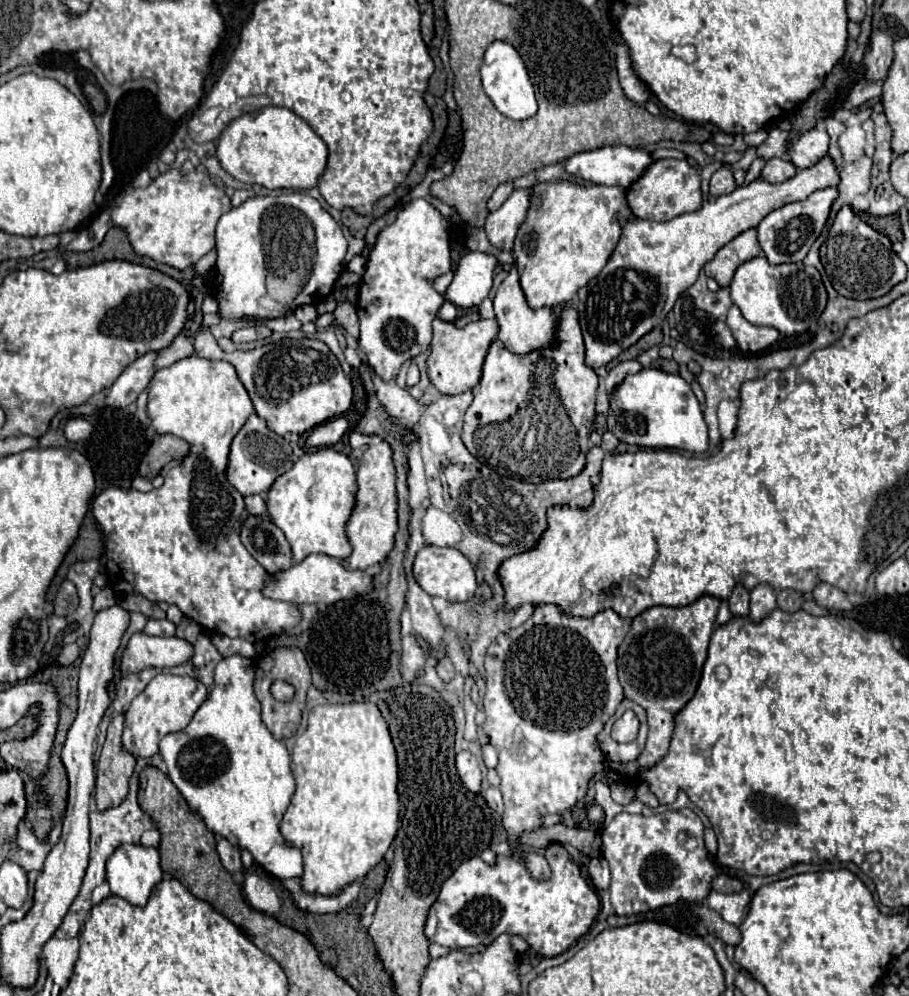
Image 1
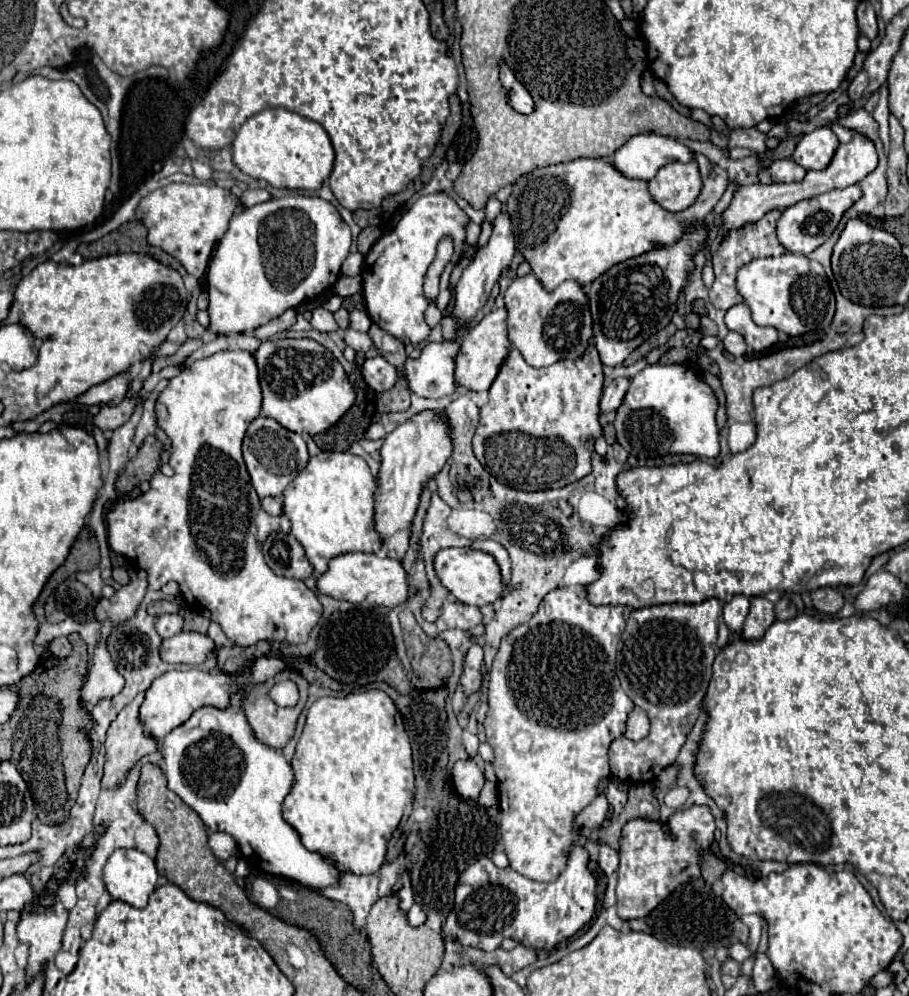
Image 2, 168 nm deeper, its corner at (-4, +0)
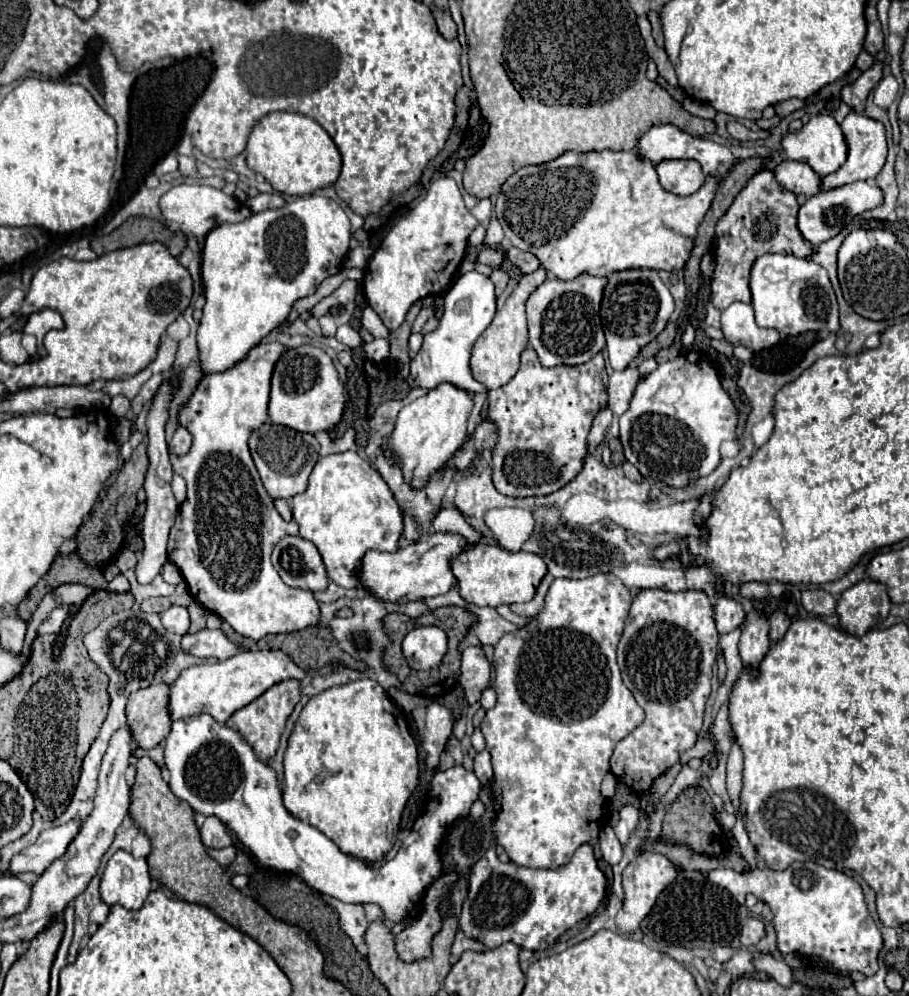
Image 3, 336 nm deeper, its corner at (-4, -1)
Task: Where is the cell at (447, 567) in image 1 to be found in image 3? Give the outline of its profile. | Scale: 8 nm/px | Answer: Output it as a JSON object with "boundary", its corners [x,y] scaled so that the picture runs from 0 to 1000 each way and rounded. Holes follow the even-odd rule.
{"boundary":[[[523,546],[498,564],[498,576],[505,582],[507,598],[523,608],[551,608],[567,604],[582,604],[589,598],[591,586],[597,582],[602,566],[589,554],[560,554],[547,546]]]}

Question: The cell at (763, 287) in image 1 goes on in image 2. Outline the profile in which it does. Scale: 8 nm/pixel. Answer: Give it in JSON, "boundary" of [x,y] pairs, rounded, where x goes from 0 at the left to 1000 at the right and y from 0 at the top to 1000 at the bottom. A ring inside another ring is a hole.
{"boundary":[[[879,254],[828,260],[817,266],[811,274],[811,292],[824,306],[833,326],[848,326],[872,338],[912,328],[919,314],[919,298],[903,264]]]}

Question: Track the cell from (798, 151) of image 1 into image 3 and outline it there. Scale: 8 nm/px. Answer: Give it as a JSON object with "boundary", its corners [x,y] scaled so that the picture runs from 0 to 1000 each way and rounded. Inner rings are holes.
{"boundary":[[[910,114],[894,116],[879,133],[861,135],[859,147],[868,161],[879,161],[879,163],[890,165],[901,177],[912,177],[916,173],[921,173],[921,169],[925,169],[925,165],[930,165],[930,161],[932,161],[930,137],[923,129],[923,124],[919,122],[919,118],[910,116]]]}

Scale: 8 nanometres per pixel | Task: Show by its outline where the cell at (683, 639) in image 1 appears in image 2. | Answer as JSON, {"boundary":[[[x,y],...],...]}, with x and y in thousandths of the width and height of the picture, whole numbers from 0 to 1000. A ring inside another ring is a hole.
{"boundary":[[[778,601],[767,607],[718,607],[694,613],[679,650],[679,680],[692,702],[712,714],[716,734],[703,746],[692,742],[677,742],[672,746],[672,776],[679,782],[716,786],[727,774],[743,766],[747,752],[771,716],[769,710],[782,684],[793,613],[795,607],[791,601]]]}

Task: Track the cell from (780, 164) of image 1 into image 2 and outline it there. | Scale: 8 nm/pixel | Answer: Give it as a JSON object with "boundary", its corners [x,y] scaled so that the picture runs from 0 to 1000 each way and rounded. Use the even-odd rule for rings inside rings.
{"boundary":[[[857,160],[848,164],[846,174],[850,184],[872,184],[872,182],[881,182],[888,172],[881,166],[877,166],[872,160]]]}

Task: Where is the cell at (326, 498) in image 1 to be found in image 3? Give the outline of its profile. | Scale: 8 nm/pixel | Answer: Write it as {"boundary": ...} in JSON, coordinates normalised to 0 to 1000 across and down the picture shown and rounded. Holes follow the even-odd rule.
{"boundary":[[[393,454],[353,460],[340,478],[340,490],[320,500],[320,510],[331,538],[349,548],[362,580],[377,590],[397,590],[393,572],[404,552],[435,554],[439,550],[443,514],[419,476]]]}

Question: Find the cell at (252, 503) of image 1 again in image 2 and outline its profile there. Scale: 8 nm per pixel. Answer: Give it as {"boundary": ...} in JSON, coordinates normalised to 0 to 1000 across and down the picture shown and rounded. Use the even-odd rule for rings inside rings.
{"boundary":[[[292,499],[292,501],[287,501],[287,509],[296,517],[309,517],[311,503],[307,499]]]}

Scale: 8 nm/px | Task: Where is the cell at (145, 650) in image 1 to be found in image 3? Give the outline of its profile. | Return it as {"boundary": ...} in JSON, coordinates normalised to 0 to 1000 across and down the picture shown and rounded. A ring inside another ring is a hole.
{"boundary":[[[223,631],[217,637],[204,637],[199,643],[199,649],[204,655],[217,659],[217,661],[239,661],[250,663],[263,655],[261,647],[256,647],[248,635]]]}

